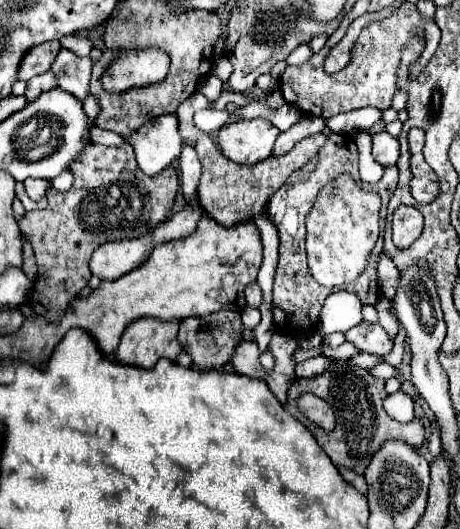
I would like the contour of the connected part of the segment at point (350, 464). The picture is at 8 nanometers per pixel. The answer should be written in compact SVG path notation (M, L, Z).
M338 365L338 367L330 367L326 373L312 377L312 379L296 379L292 383L292 387L288 389L288 401L284 403L284 409L288 413L292 413L294 417L302 419L302 423L308 423L308 421L298 413L296 399L298 399L298 395L308 393L308 391L322 397L334 409L336 429L332 433L324 433L324 441L318 439L318 443L336 467L346 467L350 471L356 471L358 475L364 475L364 471L370 463L370 457L374 457L374 451L378 451L378 447L382 447L382 443L386 443L390 439L400 439L406 445L420 449L420 445L424 441L424 427L422 427L420 419L414 419L410 423L398 423L386 415L386 411L382 407L382 401L386 399L384 381L374 379L366 369Z

